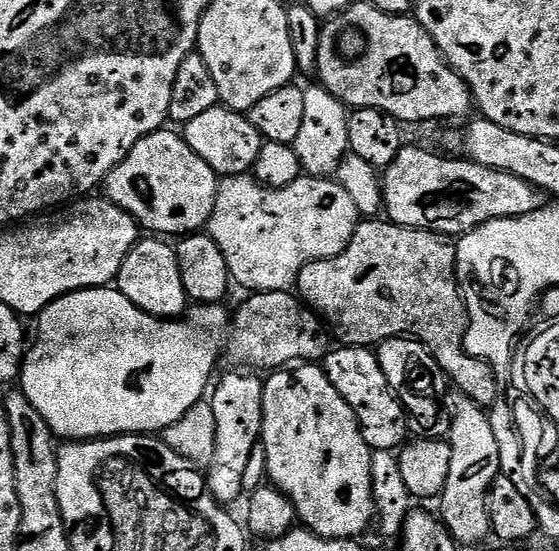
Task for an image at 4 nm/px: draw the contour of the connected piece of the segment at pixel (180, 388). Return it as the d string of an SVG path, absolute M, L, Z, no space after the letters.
M116 288L73 290L63 298L57 298L55 302L49 302L42 309L42 313L37 315L38 339L35 342L33 339L22 364L20 389L24 392L24 396L28 396L32 408L36 408L36 412L40 412L40 416L44 416L51 432L59 439L66 438L62 440L93 440L96 438L112 438L119 434L154 434L155 432L166 431L170 425L180 421L181 417L189 412L194 405L207 397L208 387L215 377L214 365L218 362L218 353L221 350L223 353L224 335L228 330L228 310L226 314L224 307L225 305L222 304L195 305L188 314L190 322L186 322L187 320L171 320L152 316L148 312L136 308L136 304L132 304L132 300L128 300L128 296L124 296Z

